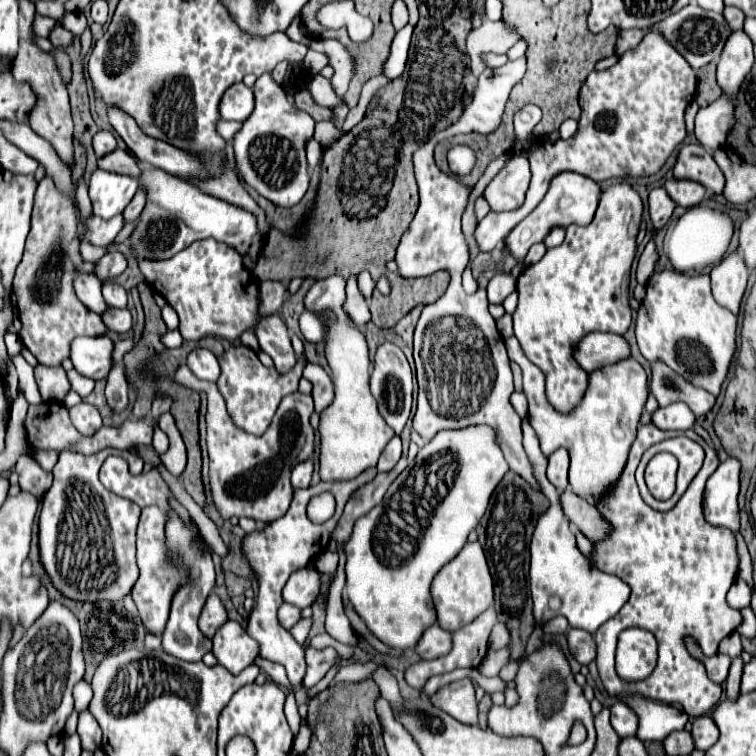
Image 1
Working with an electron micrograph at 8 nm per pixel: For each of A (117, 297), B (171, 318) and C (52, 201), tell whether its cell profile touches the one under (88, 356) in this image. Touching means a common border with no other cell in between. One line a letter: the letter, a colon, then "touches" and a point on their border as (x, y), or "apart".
A: apart
B: apart
C: touches (79, 337)

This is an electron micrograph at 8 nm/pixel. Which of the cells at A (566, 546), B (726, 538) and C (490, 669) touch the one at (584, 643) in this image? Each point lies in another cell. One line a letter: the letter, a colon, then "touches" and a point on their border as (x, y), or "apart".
A: touches (582, 629)
B: touches (596, 646)
C: apart

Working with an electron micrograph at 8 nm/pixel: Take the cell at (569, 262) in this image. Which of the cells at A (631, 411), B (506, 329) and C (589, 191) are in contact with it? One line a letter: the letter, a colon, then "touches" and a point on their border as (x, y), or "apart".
A: touches (544, 381)
B: touches (513, 325)
C: touches (591, 219)

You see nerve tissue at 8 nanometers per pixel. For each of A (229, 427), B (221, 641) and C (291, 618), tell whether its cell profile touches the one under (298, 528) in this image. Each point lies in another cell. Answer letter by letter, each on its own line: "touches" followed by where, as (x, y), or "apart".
A: touches (285, 513)
B: touches (253, 639)
C: touches (279, 619)

